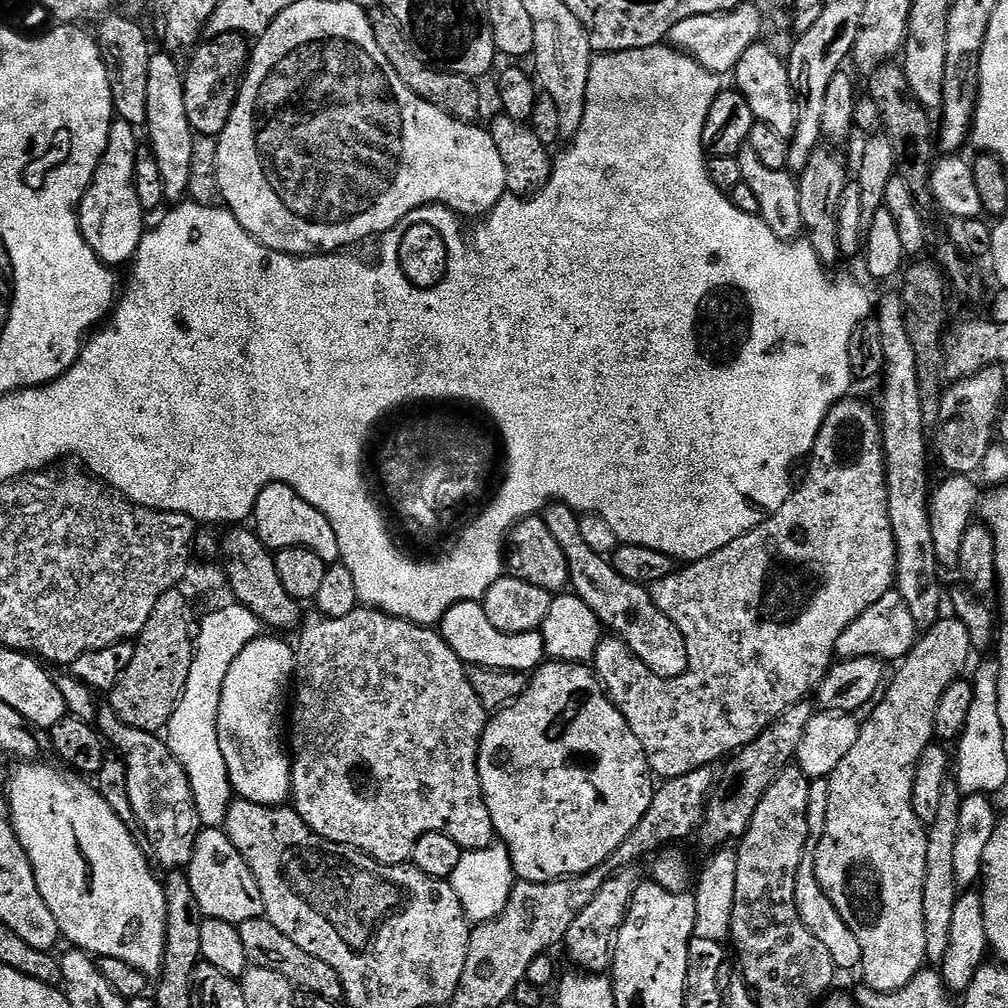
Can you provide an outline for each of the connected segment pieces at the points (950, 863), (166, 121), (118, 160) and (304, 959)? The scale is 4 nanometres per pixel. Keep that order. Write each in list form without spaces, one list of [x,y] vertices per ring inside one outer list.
[[[949,786],[942,790],[942,803],[938,809],[938,818],[927,825],[928,841],[926,842],[926,882],[922,890],[922,914],[926,930],[927,963],[932,966],[946,958],[946,949],[950,947],[950,925],[954,914],[954,902],[962,889],[954,878],[954,845],[958,839],[958,816],[962,793],[959,788]]]
[[[168,52],[153,53],[149,67],[149,84],[146,89],[148,146],[161,167],[164,199],[180,202],[185,199],[190,182],[190,163],[193,157],[195,133],[186,118],[183,73]]]
[[[113,119],[100,165],[96,168],[90,186],[84,191],[84,197],[80,199],[80,233],[96,257],[109,266],[127,265],[136,255],[146,231],[146,213],[134,190],[134,158],[138,147],[136,136],[137,129],[125,120]]]
[[[264,916],[250,918],[238,927],[242,934],[242,946],[246,946],[246,954],[255,967],[275,970],[301,992],[313,992],[315,996],[337,1002],[344,1000],[344,987],[338,974],[334,974],[334,969],[326,966],[322,958],[314,958],[314,954],[306,954],[302,946],[290,942],[290,938],[286,938],[286,934],[282,934],[282,930],[278,930],[278,926],[274,926]]]

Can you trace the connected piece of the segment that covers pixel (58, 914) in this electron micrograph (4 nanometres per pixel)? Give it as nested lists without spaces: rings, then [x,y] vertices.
[[[20,762],[13,767],[10,772],[10,783],[8,786],[8,806],[10,809],[10,823],[12,829],[16,831],[18,842],[22,842],[22,850],[30,858],[30,866],[34,870],[34,878],[38,882],[38,894],[42,894],[42,902],[54,914],[54,922],[58,922],[61,937],[65,941],[69,940],[73,949],[91,954],[99,958],[118,958],[121,962],[130,962],[138,970],[142,970],[149,978],[156,978],[160,975],[160,967],[164,961],[164,951],[166,950],[166,898],[164,897],[164,885],[152,873],[149,857],[142,850],[138,850],[138,842],[126,830],[122,818],[114,814],[110,802],[102,798],[99,791],[85,777],[69,770],[64,766],[57,766],[55,763],[44,764],[45,762]]]

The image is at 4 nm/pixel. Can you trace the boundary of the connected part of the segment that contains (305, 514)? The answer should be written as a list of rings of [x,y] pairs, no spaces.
[[[268,484],[264,487],[258,494],[258,502],[254,506],[250,520],[254,525],[256,537],[269,550],[305,548],[314,550],[314,554],[318,554],[318,558],[322,558],[326,565],[337,563],[334,526],[326,522],[326,514],[314,510],[314,506],[310,506],[310,502],[306,502],[306,498],[302,498],[290,486]]]

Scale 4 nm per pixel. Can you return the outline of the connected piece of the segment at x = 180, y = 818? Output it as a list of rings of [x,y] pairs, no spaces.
[[[101,705],[97,709],[94,722],[100,735],[124,758],[130,804],[143,832],[150,840],[153,859],[156,858],[168,872],[187,867],[192,860],[193,848],[202,831],[202,825],[183,766],[174,759],[172,751],[159,735],[126,726],[114,714],[111,705]]]

